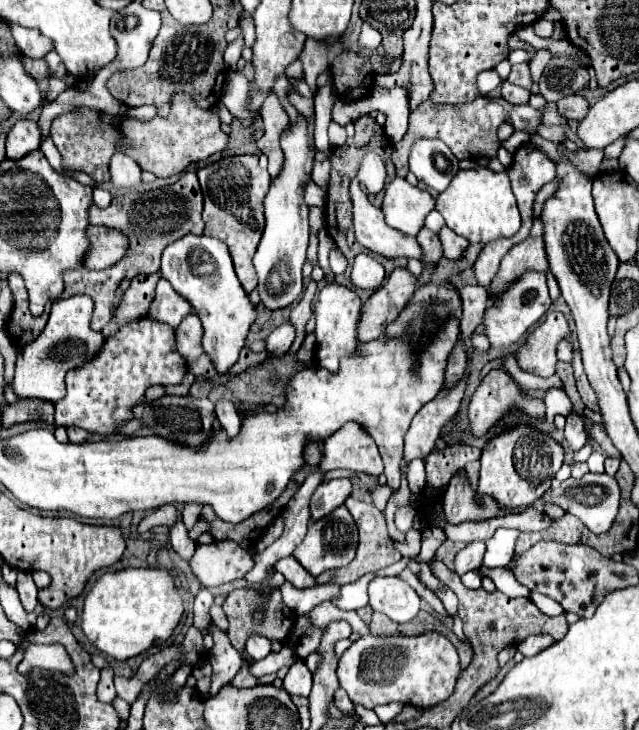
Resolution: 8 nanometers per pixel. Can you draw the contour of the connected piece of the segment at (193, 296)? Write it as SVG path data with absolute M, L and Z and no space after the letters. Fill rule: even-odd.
M183 236L163 250L159 274L161 278L169 280L171 286L195 308L205 330L201 340L203 350L211 358L215 370L219 374L227 374L231 366L239 360L239 352L245 346L249 328L257 318L257 308L251 304L247 292L235 276L227 246L221 240L209 236ZM203 264L213 266L211 274L197 272L197 266Z

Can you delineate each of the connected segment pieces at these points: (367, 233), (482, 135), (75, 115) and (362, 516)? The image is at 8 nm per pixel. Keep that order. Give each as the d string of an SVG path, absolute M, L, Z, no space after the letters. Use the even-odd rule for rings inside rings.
M357 180L351 182L351 198L353 198L355 238L359 244L391 260L395 258L423 260L423 252L417 240L387 226L383 212L367 200L367 194L359 188Z
M481 96L469 104L459 104L459 106L441 106L441 104L433 104L431 100L419 104L411 116L409 116L409 132L405 134L405 138L395 144L393 150L393 164L397 170L399 178L405 178L409 168L407 168L407 156L411 150L411 140L415 140L415 136L427 136L427 138L439 138L445 140L445 144L451 148L451 152L455 154L457 160L465 160L465 158L479 158L479 156L489 156L495 158L497 150L499 150L499 138L497 138L497 128L501 122L511 119L514 127L524 130L533 136L536 128L542 124L542 116L545 110L543 108L534 109L529 104L513 105L507 104L503 98L491 98L491 96Z
M187 92L173 94L169 116L153 118L151 122L109 116L91 108L61 114L51 124L51 140L61 154L63 170L85 172L95 180L95 184L109 182L109 160L115 150L131 156L143 170L153 172L157 178L169 178L183 172L191 162L207 160L227 146L219 114L199 108Z
M351 496L345 500L345 506L347 506L347 510L351 512L351 516L355 518L355 522L357 522L357 530L359 530L357 556L355 556L355 560L353 560L351 564L347 564L345 568L323 572L323 574L317 578L317 584L325 584L325 582L349 584L349 582L359 580L359 578L365 576L367 572L377 572L377 570L381 570L381 568L387 568L387 566L399 562L399 558L401 558L401 554L395 550L393 540L391 540L391 536L389 536L389 532L387 532L387 524L385 524L383 514L381 514L375 506L369 506L367 502L355 500L355 498L351 498Z

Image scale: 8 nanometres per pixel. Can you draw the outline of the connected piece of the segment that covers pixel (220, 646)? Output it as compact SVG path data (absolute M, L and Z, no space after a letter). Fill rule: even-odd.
M213 622L209 624L209 632L213 636L213 650L211 650L211 664L213 664L213 674L211 674L211 686L209 686L209 698L219 694L219 688L229 684L229 680L239 672L241 668L241 656L235 652L235 648L229 646L229 638L225 632L221 632Z

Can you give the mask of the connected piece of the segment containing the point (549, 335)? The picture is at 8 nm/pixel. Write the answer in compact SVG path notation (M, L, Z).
M551 312L541 326L537 326L525 342L517 348L519 368L537 376L551 376L555 372L557 356L555 344L569 332L567 320L561 312Z

